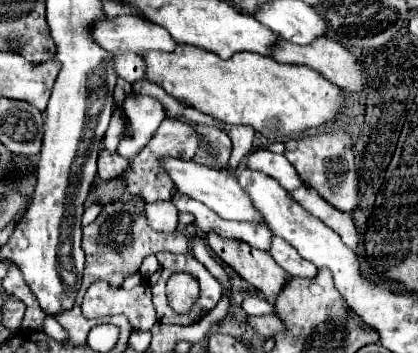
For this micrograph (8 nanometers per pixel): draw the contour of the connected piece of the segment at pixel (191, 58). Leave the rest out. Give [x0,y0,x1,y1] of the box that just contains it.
[142,45,344,141]

